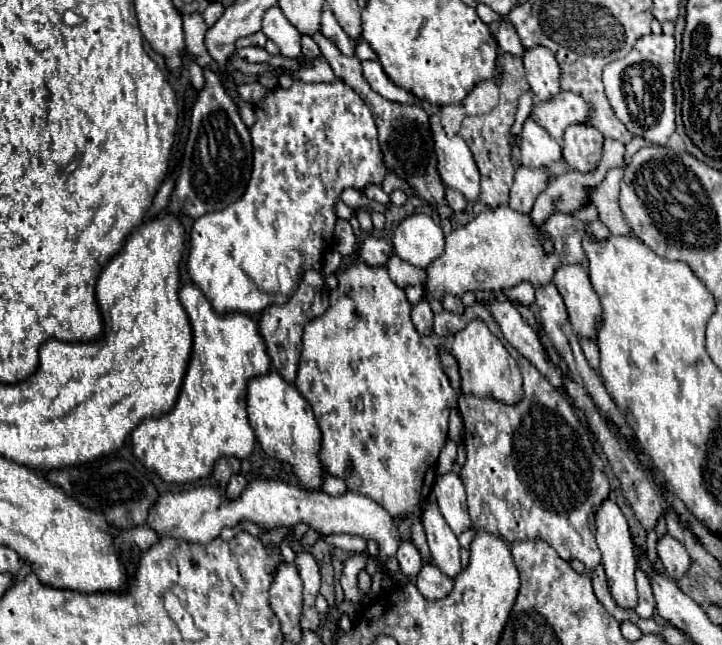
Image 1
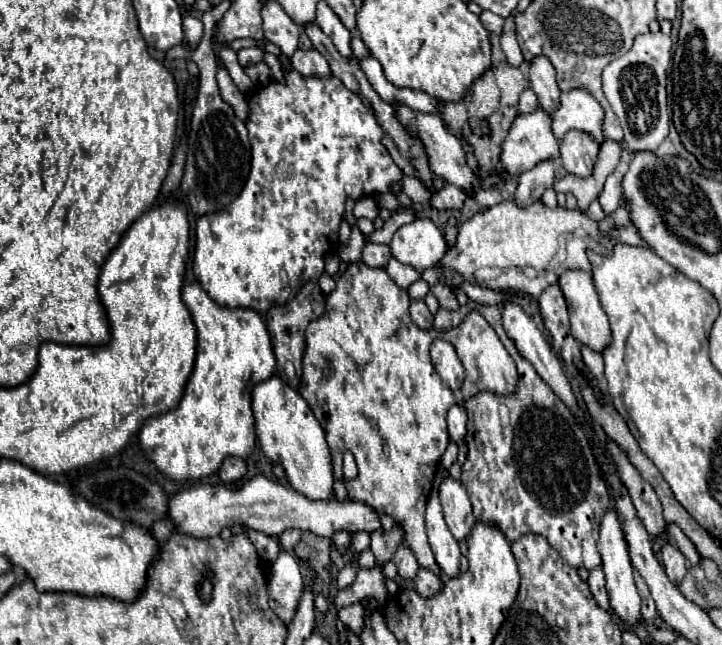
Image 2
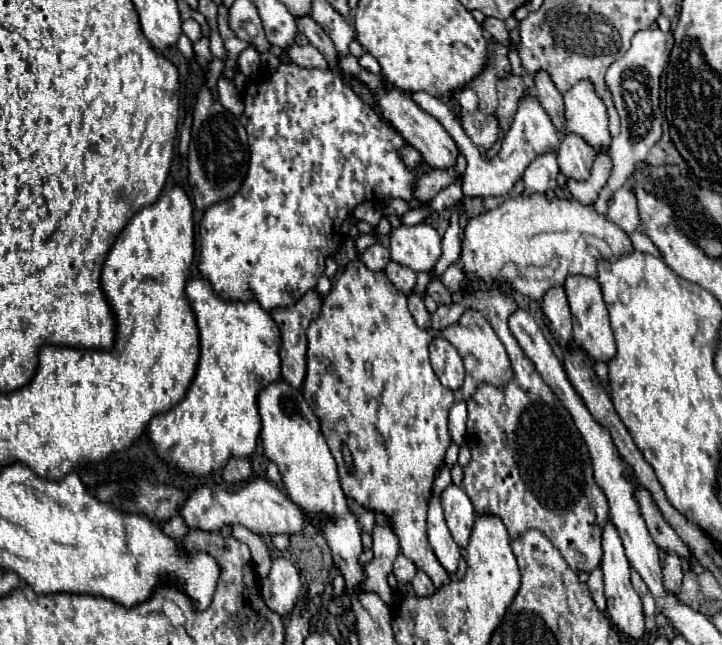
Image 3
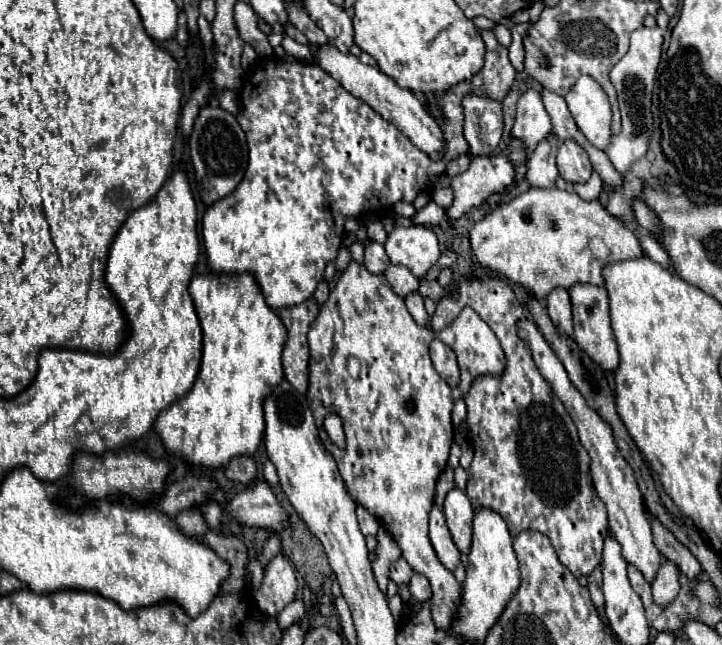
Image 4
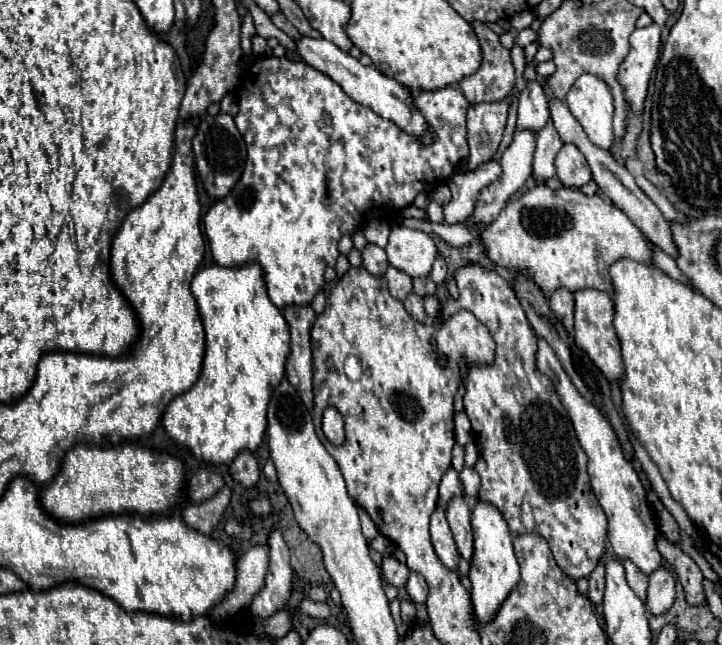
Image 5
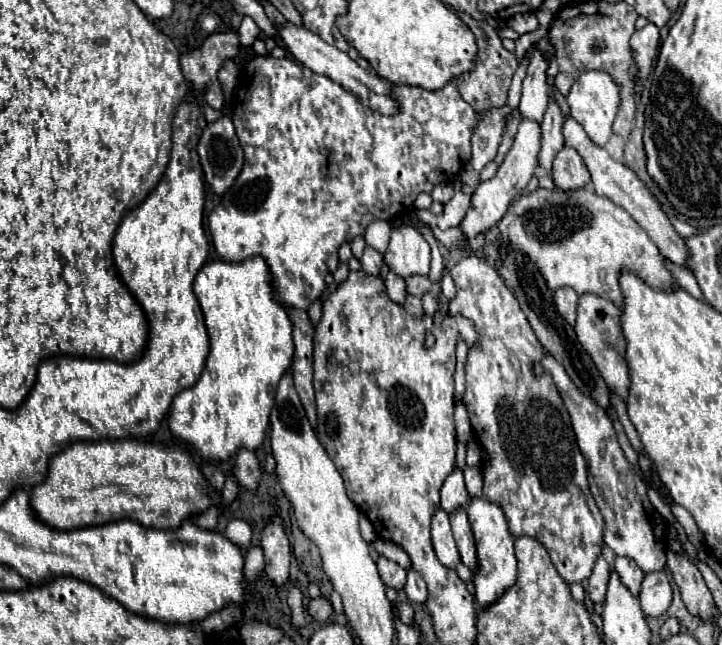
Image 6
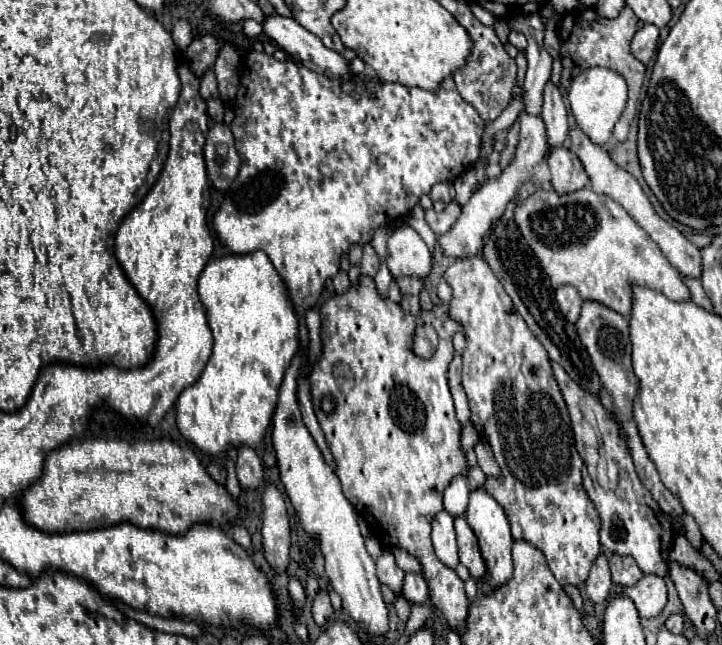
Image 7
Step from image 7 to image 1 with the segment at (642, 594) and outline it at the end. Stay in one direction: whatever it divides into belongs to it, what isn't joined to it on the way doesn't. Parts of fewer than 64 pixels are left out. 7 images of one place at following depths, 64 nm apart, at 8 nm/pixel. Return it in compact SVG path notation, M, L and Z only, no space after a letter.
M668 532L658 538L656 552L672 580L678 580L680 576L684 576L684 572L688 570L688 564L692 562L686 552L686 546L680 540L672 538Z

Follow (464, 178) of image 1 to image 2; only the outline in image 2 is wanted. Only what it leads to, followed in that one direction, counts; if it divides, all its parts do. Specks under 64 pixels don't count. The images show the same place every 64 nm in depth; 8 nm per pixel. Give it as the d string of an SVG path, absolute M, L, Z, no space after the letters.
M394 104L398 108L398 116L400 116L400 122L412 132L416 134L418 138L422 138L422 142L426 144L426 152L428 152L428 158L430 158L430 168L432 172L446 180L448 184L454 184L458 188L462 188L468 196L474 194L474 172L472 168L468 166L466 162L466 152L460 144L460 140L452 134L448 134L448 130L444 128L444 122L442 122L442 116L440 114L418 114L416 110L410 110L410 108L404 108L404 104Z

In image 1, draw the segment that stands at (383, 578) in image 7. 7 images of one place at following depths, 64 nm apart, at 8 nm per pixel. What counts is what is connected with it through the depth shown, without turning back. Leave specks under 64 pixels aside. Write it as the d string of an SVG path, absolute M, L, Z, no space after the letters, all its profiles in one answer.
M406 540L406 542L400 546L400 552L396 554L396 558L398 558L398 562L400 562L400 570L402 570L408 578L416 578L416 574L418 574L420 568L424 566L418 548L416 548L410 540Z

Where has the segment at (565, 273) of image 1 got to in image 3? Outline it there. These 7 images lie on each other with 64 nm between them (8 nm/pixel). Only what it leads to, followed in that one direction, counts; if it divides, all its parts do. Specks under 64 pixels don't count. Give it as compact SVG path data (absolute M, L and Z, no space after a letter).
M572 274L564 280L564 290L566 290L570 312L572 312L574 342L582 346L594 360L608 362L608 356L616 352L616 342L612 340L612 328L608 328L608 310L604 308L604 300L600 296L600 284L596 284L596 278Z

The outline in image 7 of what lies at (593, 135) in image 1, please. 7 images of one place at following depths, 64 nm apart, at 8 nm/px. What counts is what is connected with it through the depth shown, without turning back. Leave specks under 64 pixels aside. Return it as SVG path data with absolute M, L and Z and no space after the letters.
M564 146L556 148L556 152L552 152L552 156L548 158L548 166L552 172L554 190L560 194L576 192L580 188L590 186L590 178L586 174L580 158Z

